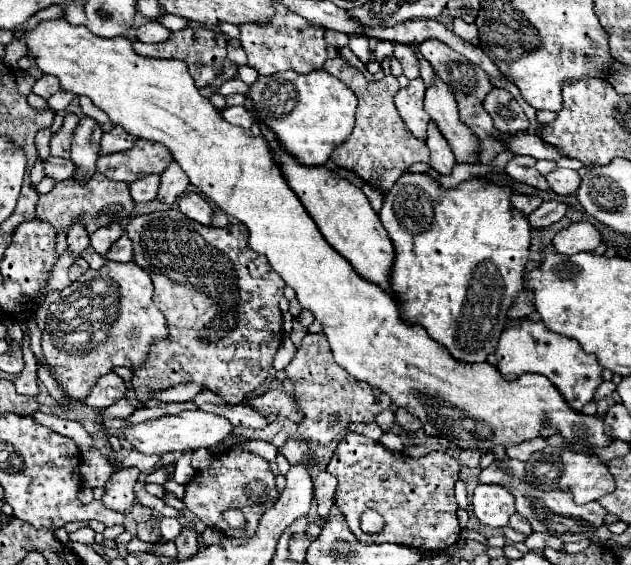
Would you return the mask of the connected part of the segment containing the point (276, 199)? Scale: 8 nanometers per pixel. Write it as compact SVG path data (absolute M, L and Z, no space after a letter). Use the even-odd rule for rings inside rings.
M65 18L43 20L43 22L39 22L33 30L25 30L23 36L21 36L21 40L27 44L27 58L31 60L33 66L37 66L37 68L41 70L41 74L57 76L59 82L61 82L61 88L73 92L75 96L89 96L89 98L93 100L93 104L95 104L97 108L101 108L101 110L111 118L113 124L125 128L131 136L135 136L135 138L145 138L145 140L149 140L149 142L159 142L159 144L163 144L163 146L173 154L173 160L183 168L183 172L189 176L189 180L191 180L191 184L193 184L195 188L199 188L205 196L209 196L209 198L211 198L225 214L237 218L239 222L243 222L243 224L249 228L249 248L251 248L253 252L257 252L257 254L267 256L271 268L277 270L279 276L285 280L285 284L291 286L291 288L295 290L301 308L309 310L309 312L315 316L315 320L319 320L319 322L323 324L323 334L327 336L327 340L329 340L329 344L331 344L331 352L333 352L333 356L335 356L335 362L337 362L341 368L345 368L353 378L365 380L365 382L371 384L375 390L381 390L383 394L387 394L395 406L401 406L401 408L405 408L407 412L411 412L413 416L417 416L417 418L423 422L423 430L425 430L427 434L447 438L447 440L451 440L453 444L457 444L459 448L483 450L483 452L487 452L487 450L491 450L491 448L495 448L495 446L503 446L503 448L517 446L517 444L521 444L521 442L525 442L525 440L537 438L537 436L541 434L543 428L555 428L557 434L561 434L561 436L565 438L565 448L567 448L567 450L573 450L573 452L589 452L589 454L591 454L591 452L595 452L597 448L607 448L609 444L615 442L613 436L607 436L607 434L605 434L605 430L603 430L603 418L601 418L601 416L597 416L597 414L585 416L583 412L577 412L577 410L569 408L567 400L561 398L561 394L557 392L557 388L553 388L553 384L551 384L545 376L541 376L541 374L525 374L525 376L519 376L517 380L511 380L511 382L509 382L509 380L503 380L501 374L497 372L497 368L491 366L489 362L483 362L483 364L461 364L461 360L453 360L453 358L449 356L447 348L443 348L443 346L437 344L433 338L429 338L429 334L425 332L425 328L421 328L419 324L407 324L407 322L403 322L395 298L389 296L389 294L387 294L385 290L381 290L379 286L375 286L375 284L363 280L361 276L357 276L355 270L351 268L351 264L349 264L347 260L343 260L343 256L337 254L337 252L329 246L329 242L323 238L323 234L321 234L319 228L315 226L313 218L309 216L309 212L307 212L305 206L301 204L299 196L289 188L287 178L283 176L281 166L277 164L273 152L271 152L269 146L267 146L267 140L265 140L263 136L251 136L251 132L245 130L245 128L241 128L241 126L229 124L229 122L223 118L221 110L217 110L217 108L211 104L211 100L205 98L205 96L201 96L201 92L195 88L193 76L189 76L189 68L187 68L187 64L185 64L183 60L177 60L177 58L167 58L167 60L161 60L161 58L145 58L145 56L133 52L133 42L131 42L127 36L115 36L115 38L109 38L109 40L107 40L107 38L99 38L99 36L95 36L93 32L89 32L89 28L85 28L85 26L73 26L73 24L69 24Z

